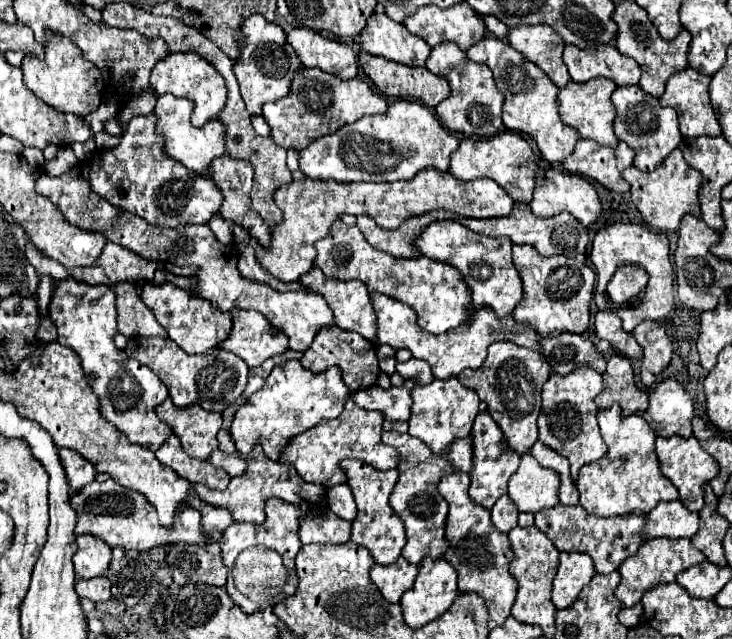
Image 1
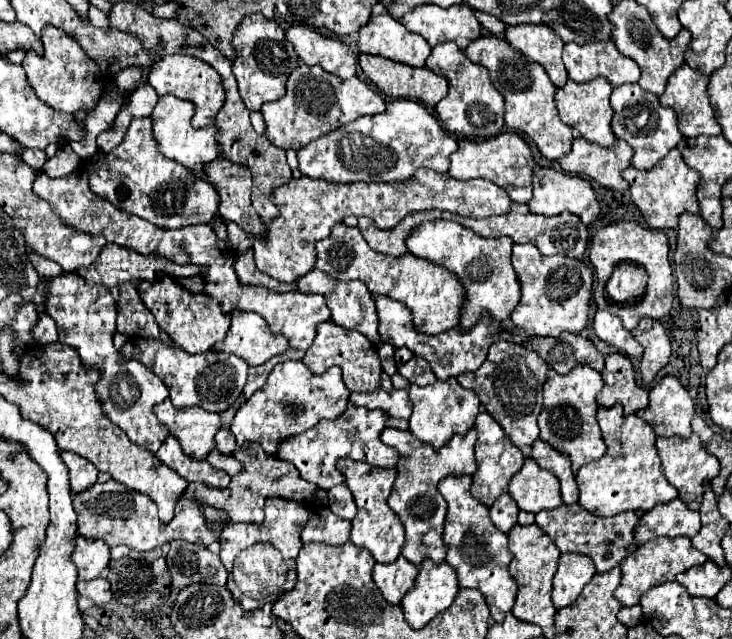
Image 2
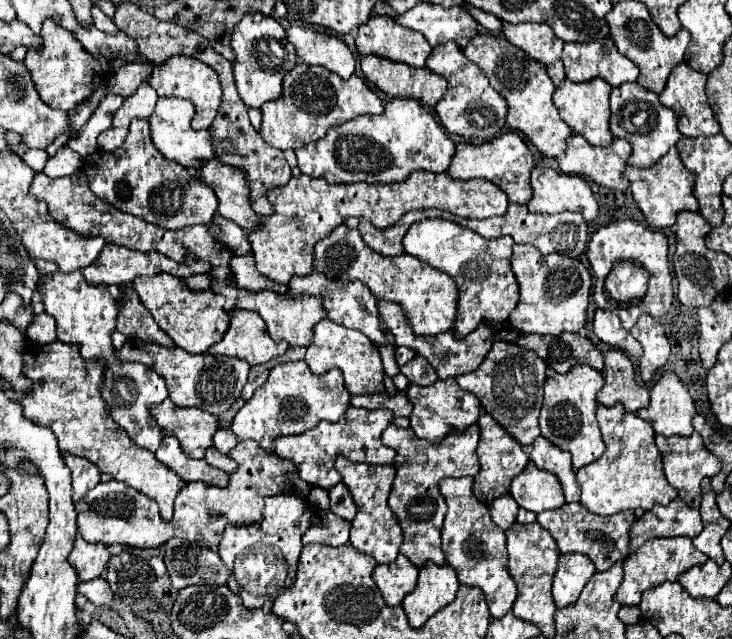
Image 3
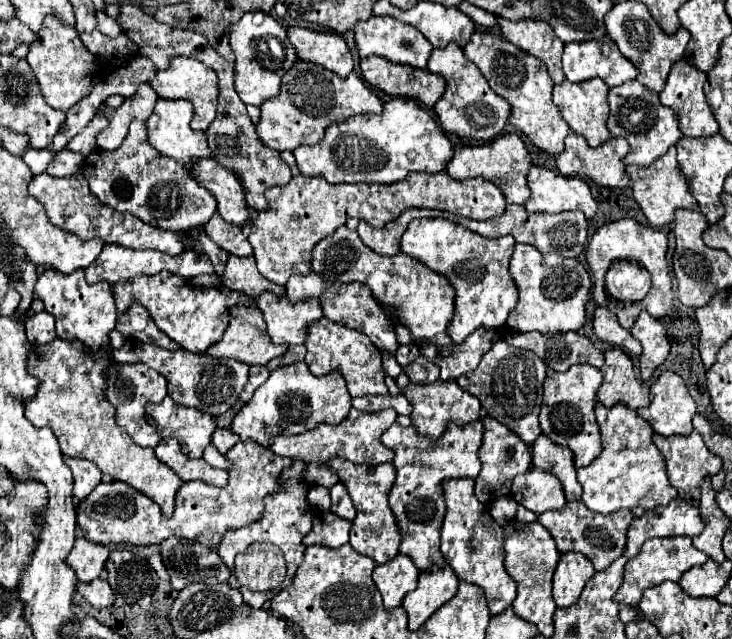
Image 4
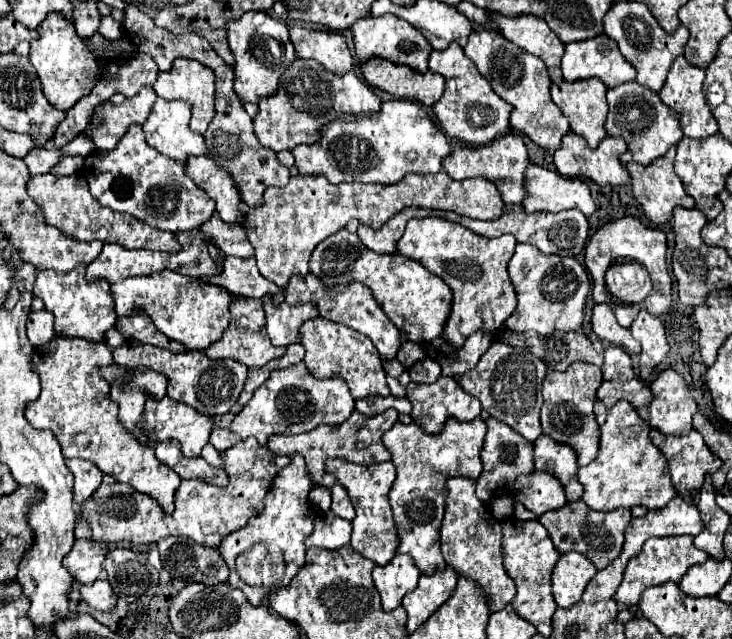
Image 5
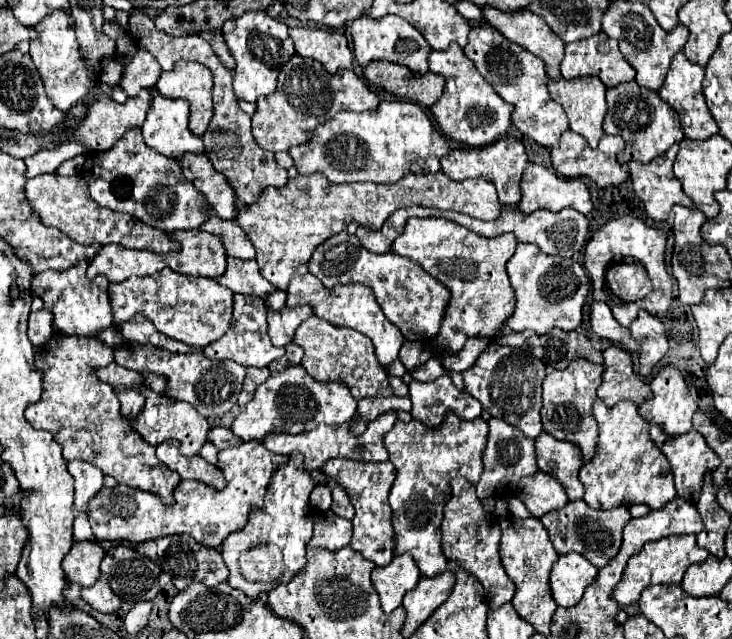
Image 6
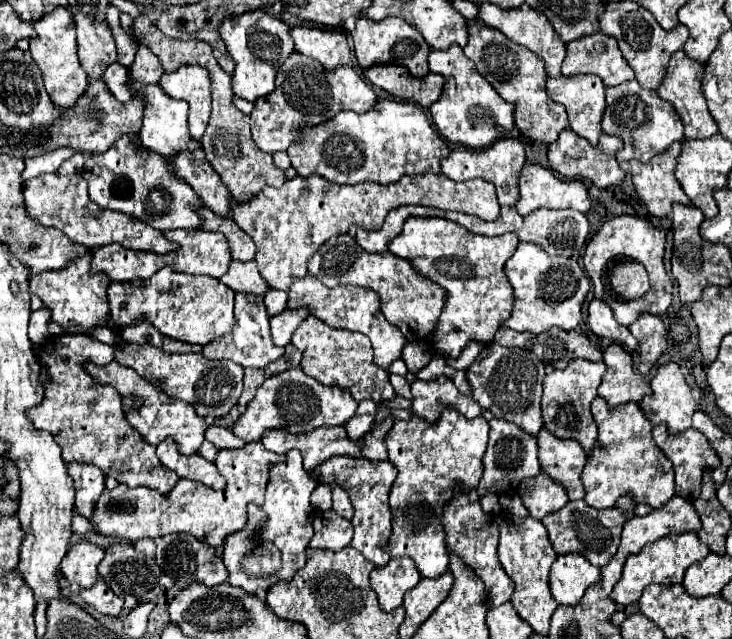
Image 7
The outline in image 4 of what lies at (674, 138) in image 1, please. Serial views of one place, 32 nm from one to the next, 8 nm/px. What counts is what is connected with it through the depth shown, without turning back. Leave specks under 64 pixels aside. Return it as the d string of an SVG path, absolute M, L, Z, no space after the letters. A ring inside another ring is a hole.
M636 80L624 82L622 86L612 88L608 94L608 102L610 102L610 118L608 118L610 134L626 138L632 148L630 154L624 158L624 164L650 166L654 160L664 156L668 148L674 146L682 138L674 110L662 106L658 100L658 94L644 88Z

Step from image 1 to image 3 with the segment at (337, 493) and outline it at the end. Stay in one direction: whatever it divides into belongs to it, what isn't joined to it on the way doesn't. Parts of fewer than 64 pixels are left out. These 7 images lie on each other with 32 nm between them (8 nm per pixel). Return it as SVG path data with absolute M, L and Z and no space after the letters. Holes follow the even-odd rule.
M342 482L336 484L334 488L328 490L328 496L330 496L330 510L336 516L340 516L344 520L352 520L356 516L356 504L354 504L346 484L342 484Z

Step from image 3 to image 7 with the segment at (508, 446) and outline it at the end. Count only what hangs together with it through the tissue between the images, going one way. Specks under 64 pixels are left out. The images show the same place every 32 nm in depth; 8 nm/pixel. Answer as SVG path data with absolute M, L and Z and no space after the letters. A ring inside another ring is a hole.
M492 418L488 424L490 424L490 440L484 454L484 474L476 488L480 498L484 494L496 494L496 490L504 492L508 488L516 488L520 480L540 474L538 448L534 436L528 436L522 428L516 428L516 424L508 424L498 418Z

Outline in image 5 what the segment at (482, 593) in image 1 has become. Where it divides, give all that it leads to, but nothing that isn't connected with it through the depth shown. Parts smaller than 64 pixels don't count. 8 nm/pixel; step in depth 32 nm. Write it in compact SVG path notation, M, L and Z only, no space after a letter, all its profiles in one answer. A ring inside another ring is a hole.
M468 478L448 480L446 488L448 488L446 512L440 528L442 556L446 564L450 564L460 576L478 582L486 590L490 612L498 612L500 608L510 604L512 598L516 596L516 586L506 574L502 564L502 526L494 516L490 516L488 508L476 498L474 480Z

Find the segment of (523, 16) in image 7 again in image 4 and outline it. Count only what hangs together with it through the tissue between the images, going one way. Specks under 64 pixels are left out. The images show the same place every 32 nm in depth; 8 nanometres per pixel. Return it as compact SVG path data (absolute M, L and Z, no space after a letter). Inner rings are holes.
M500 20L500 32L508 42L528 52L530 56L542 60L554 84L560 84L564 80L562 62L560 62L564 44L548 24L532 20L520 20L520 22Z

